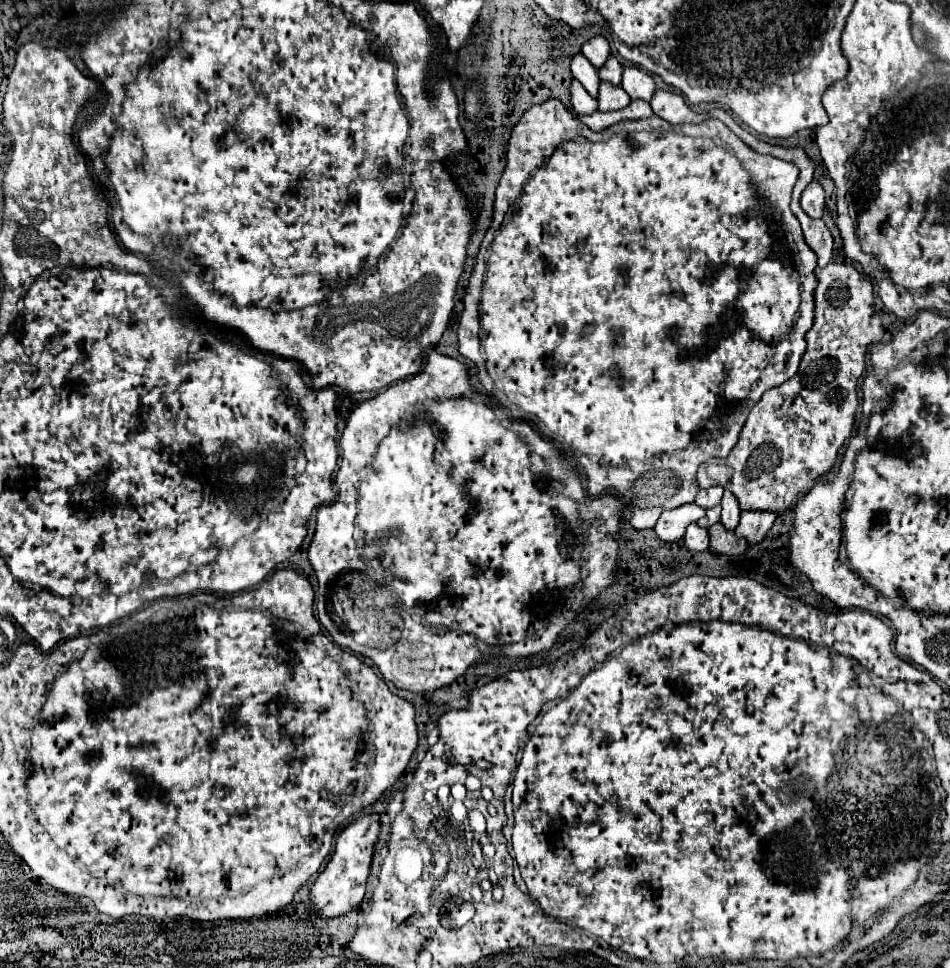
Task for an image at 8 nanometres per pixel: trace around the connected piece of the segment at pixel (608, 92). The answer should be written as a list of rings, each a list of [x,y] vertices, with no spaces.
[[[601,83],[599,87],[599,111],[617,111],[631,103],[623,87],[611,87],[611,83]]]

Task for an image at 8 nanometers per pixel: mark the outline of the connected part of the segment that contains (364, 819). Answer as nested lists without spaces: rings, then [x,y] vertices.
[[[361,815],[353,821],[353,825],[345,827],[339,833],[337,845],[329,863],[311,885],[309,913],[315,913],[321,919],[329,919],[329,917],[345,915],[359,907],[365,895],[365,881],[371,869],[373,847],[377,843],[377,837],[379,837],[379,815]]]

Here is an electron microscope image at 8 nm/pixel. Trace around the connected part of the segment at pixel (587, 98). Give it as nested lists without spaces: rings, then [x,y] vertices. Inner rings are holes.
[[[575,79],[571,83],[571,105],[577,115],[591,115],[597,111],[597,99],[593,99]]]

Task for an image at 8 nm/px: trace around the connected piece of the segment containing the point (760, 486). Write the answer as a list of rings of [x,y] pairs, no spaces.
[[[829,263],[823,269],[815,269],[817,287],[815,287],[815,321],[807,331],[807,351],[801,359],[799,373],[795,379],[767,391],[763,399],[751,409],[747,423],[743,425],[739,447],[731,451],[727,459],[709,459],[699,467],[697,479],[703,489],[711,485],[721,485],[731,491],[739,501],[741,511],[773,511],[783,513],[795,503],[799,493],[811,489],[821,475],[829,473],[837,461],[839,449],[849,439],[855,415],[859,409],[857,397],[857,381],[865,371],[865,355],[871,345],[881,343],[885,337],[885,329],[881,325],[879,315],[875,315],[873,307],[873,287],[871,281],[859,273],[849,263]]]

